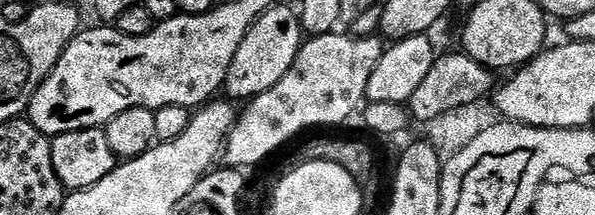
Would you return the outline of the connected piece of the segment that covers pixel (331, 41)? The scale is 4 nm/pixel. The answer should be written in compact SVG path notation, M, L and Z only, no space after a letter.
M332 32L308 37L297 52L297 60L293 60L293 68L269 92L261 92L261 96L250 99L247 106L235 119L235 126L229 132L227 144L223 148L222 161L231 168L248 168L266 160L275 154L286 142L291 142L302 130L311 130L314 126L339 126L355 109L364 105L369 76L373 76L373 68L381 64L381 56L385 49L382 37L356 38L350 32Z

